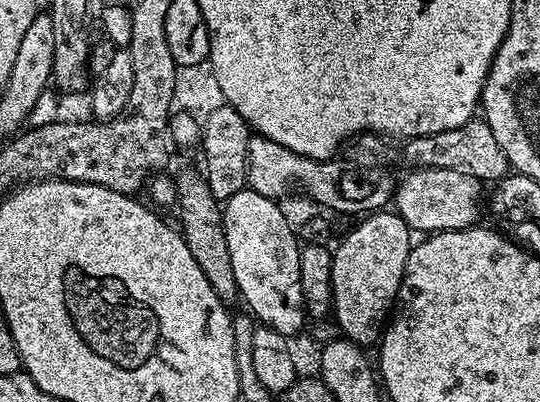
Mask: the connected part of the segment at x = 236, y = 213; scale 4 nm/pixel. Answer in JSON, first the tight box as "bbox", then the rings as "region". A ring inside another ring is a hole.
{"bbox":[222,187,308,338],"region":[[[244,187],[225,200],[222,221],[239,297],[246,299],[259,325],[294,338],[308,321],[308,313],[300,290],[300,240],[295,229],[294,232],[290,229],[290,220],[282,213],[282,206],[279,201]]]}

